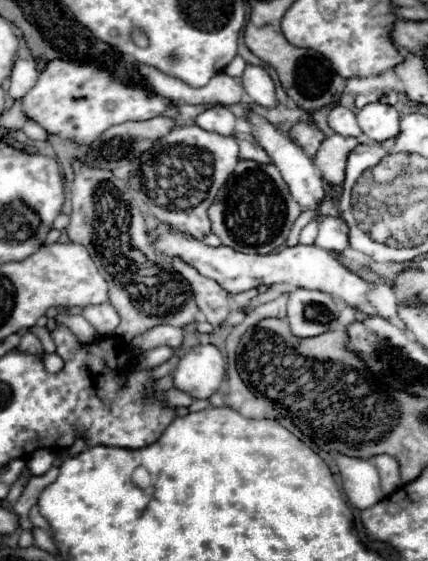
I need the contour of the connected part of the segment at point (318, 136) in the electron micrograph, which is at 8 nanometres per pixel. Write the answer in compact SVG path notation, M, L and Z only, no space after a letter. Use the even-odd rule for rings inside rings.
M296 123L290 131L288 137L296 141L306 155L316 155L320 143L324 141L324 133L316 127L316 123Z

